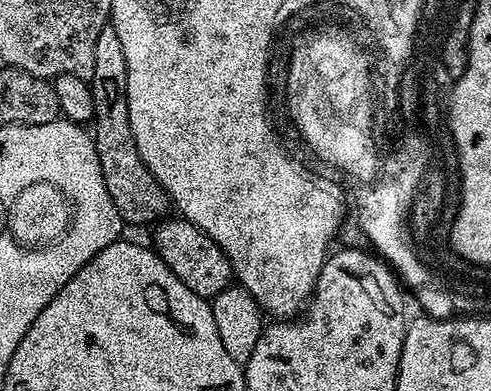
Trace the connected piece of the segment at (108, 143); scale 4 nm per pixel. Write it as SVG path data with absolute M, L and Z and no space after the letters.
M107 23L100 31L100 39L96 39L94 66L89 82L94 104L92 136L108 195L127 226L153 226L159 219L167 216L166 208L169 210L172 202L162 190L162 184L152 175L150 168L142 162L134 142L130 116L126 110L128 63L124 59L124 46L120 44L113 24Z

